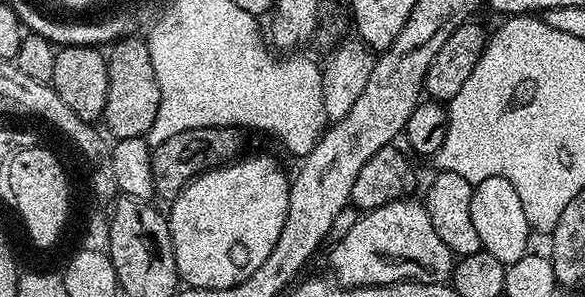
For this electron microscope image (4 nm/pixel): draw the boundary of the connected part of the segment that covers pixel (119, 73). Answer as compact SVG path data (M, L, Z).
M142 37L119 39L109 50L108 101L104 105L101 122L106 123L115 140L141 139L152 129L160 109L160 89L152 69L150 50Z

